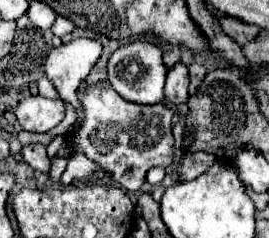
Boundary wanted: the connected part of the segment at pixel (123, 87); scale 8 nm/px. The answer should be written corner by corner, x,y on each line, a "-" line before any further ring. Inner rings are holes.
134,42
120,46
108,60
108,82
128,102
136,104
158,104
164,100
164,80
168,68
162,62
162,50
152,42

